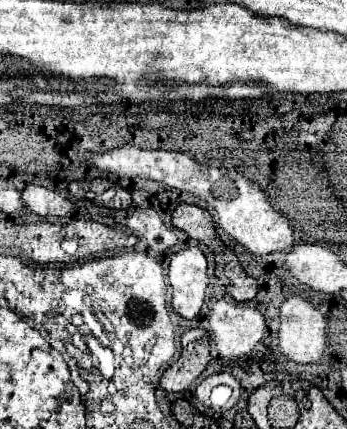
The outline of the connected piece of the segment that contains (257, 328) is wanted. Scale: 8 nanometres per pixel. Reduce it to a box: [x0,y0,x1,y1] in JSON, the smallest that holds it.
[209,302,265,358]

